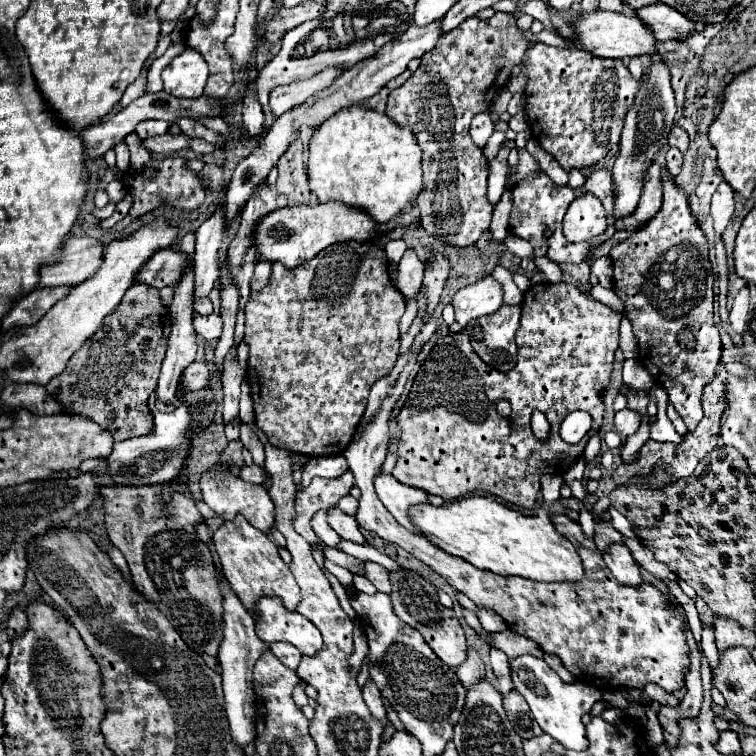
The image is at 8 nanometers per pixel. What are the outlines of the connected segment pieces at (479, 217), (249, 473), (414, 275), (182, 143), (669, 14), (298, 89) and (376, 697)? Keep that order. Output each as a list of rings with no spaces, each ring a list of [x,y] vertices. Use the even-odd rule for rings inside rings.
[[[497,12],[489,20],[479,20],[477,16],[467,18],[463,24],[459,24],[459,28],[441,36],[439,44],[431,52],[423,54],[421,66],[413,72],[413,76],[387,98],[387,116],[399,126],[413,130],[423,150],[423,188],[417,198],[421,210],[421,226],[427,230],[427,234],[445,244],[471,246],[483,232],[489,230],[493,204],[487,200],[487,158],[483,156],[483,150],[473,144],[469,136],[469,124],[475,114],[491,108],[495,96],[505,88],[513,66],[521,62],[527,44],[529,42],[525,32],[517,28],[511,14]]]
[[[253,464],[253,466],[241,468],[239,470],[239,478],[245,480],[245,482],[251,482],[251,484],[265,484],[265,480],[269,478],[269,474],[263,468],[259,468],[259,466]]]
[[[407,250],[405,256],[399,262],[399,270],[397,270],[397,288],[401,290],[401,294],[409,300],[415,298],[415,294],[421,288],[421,280],[423,280],[423,270],[425,264],[417,258],[417,254],[413,250]]]
[[[163,134],[163,136],[153,136],[153,138],[145,140],[143,146],[153,154],[173,154],[183,148],[189,148],[189,142],[191,142],[191,138],[185,134],[179,134],[179,136]]]
[[[665,4],[639,8],[635,14],[639,20],[643,20],[643,24],[651,28],[651,32],[655,32],[655,40],[679,40],[681,36],[687,36],[695,30],[695,24],[691,20]]]
[[[325,68],[321,70],[317,76],[311,76],[307,80],[297,80],[285,86],[279,86],[271,92],[271,110],[275,116],[281,116],[283,112],[291,110],[297,104],[303,104],[303,100],[307,100],[309,96],[313,96],[315,92],[329,88],[333,84],[333,80],[343,72],[345,68]]]
[[[367,680],[367,682],[365,682],[365,686],[363,686],[363,698],[365,698],[367,706],[371,708],[371,714],[373,714],[379,722],[383,722],[383,724],[387,726],[387,710],[385,710],[385,706],[383,706],[381,692],[379,692],[379,688],[375,686],[373,680]]]

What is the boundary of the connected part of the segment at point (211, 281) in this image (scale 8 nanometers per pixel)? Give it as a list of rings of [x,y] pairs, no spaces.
[[[213,212],[195,232],[197,246],[193,256],[195,270],[195,294],[193,298],[205,298],[213,290],[219,280],[219,264],[223,262],[223,254],[227,252],[225,240],[225,212]]]

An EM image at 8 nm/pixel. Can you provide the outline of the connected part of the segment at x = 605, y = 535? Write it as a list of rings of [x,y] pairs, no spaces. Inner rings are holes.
[[[599,520],[595,524],[595,544],[597,544],[597,548],[601,552],[607,552],[613,542],[621,542],[621,540],[623,540],[623,536],[613,528],[611,522]]]

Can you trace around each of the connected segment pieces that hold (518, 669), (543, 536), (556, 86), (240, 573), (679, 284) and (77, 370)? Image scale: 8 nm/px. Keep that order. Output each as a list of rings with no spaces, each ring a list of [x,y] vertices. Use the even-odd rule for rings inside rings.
[[[527,654],[511,660],[511,676],[515,690],[525,696],[535,720],[539,722],[545,734],[555,738],[567,750],[577,750],[577,752],[587,750],[587,732],[581,722],[581,716],[587,714],[593,708],[593,704],[603,698],[599,688],[581,682],[567,684],[543,660]]]
[[[543,475],[540,483],[544,499],[535,516],[525,516],[517,510],[511,510],[491,496],[469,496],[439,508],[431,504],[417,504],[409,508],[409,516],[415,528],[419,528],[419,532],[431,544],[451,556],[463,558],[475,568],[489,570],[499,576],[521,576],[543,582],[581,580],[583,566],[573,544],[555,532],[548,515],[547,503],[560,498],[563,478]]]
[[[533,44],[527,50],[527,88],[525,88],[525,112],[533,138],[549,152],[565,172],[573,168],[583,170],[599,164],[613,144],[619,144],[623,120],[627,108],[635,100],[639,82],[633,80],[629,68],[619,60],[597,58],[589,52],[575,48],[553,48],[545,44]]]
[[[237,516],[231,522],[223,522],[219,530],[213,534],[213,544],[217,548],[217,554],[223,564],[225,578],[229,580],[231,588],[237,592],[237,598],[243,602],[243,606],[257,616],[257,600],[263,596],[279,596],[287,610],[295,610],[301,594],[299,586],[289,570],[289,566],[281,560],[277,546],[273,540],[269,540],[263,532],[253,528],[243,516]]]
[[[663,166],[663,208],[657,212],[653,220],[649,220],[643,228],[639,228],[629,238],[617,242],[611,248],[611,260],[615,270],[615,294],[625,302],[625,316],[633,326],[633,334],[639,342],[639,360],[645,364],[655,384],[663,386],[669,394],[679,416],[685,420],[687,428],[693,430],[701,418],[701,392],[715,376],[715,366],[721,358],[721,338],[713,320],[713,270],[709,262],[709,244],[699,228],[697,220],[691,214],[689,200],[683,190],[673,182],[669,172]],[[693,330],[697,334],[697,348],[687,350],[677,342],[677,334]]]
[[[133,284],[123,296],[123,304],[103,318],[97,332],[69,358],[67,368],[45,386],[49,396],[59,400],[69,414],[79,414],[107,428],[113,440],[149,434],[153,416],[147,402],[159,378],[169,330],[171,316],[161,304],[159,290],[147,284]]]

